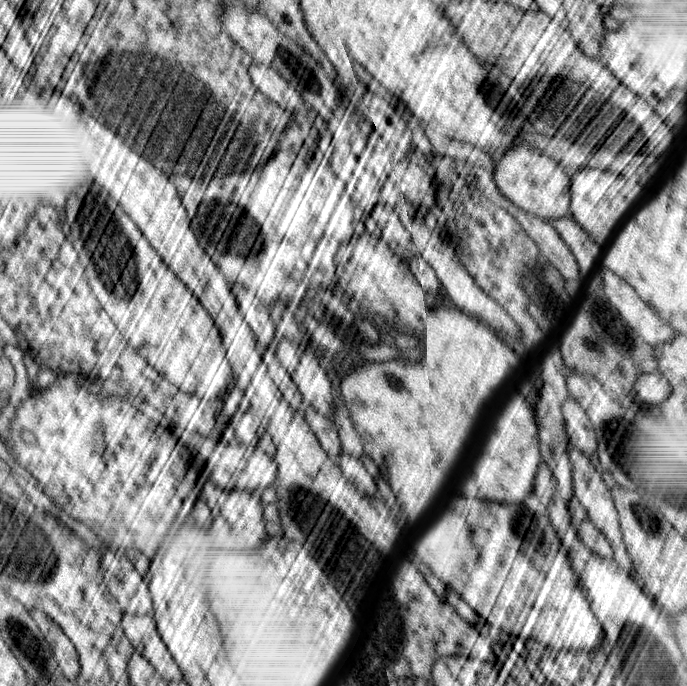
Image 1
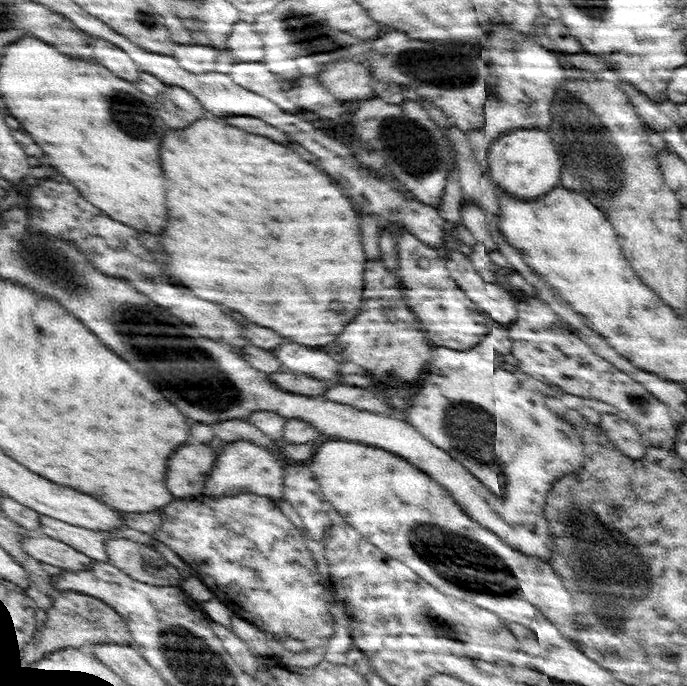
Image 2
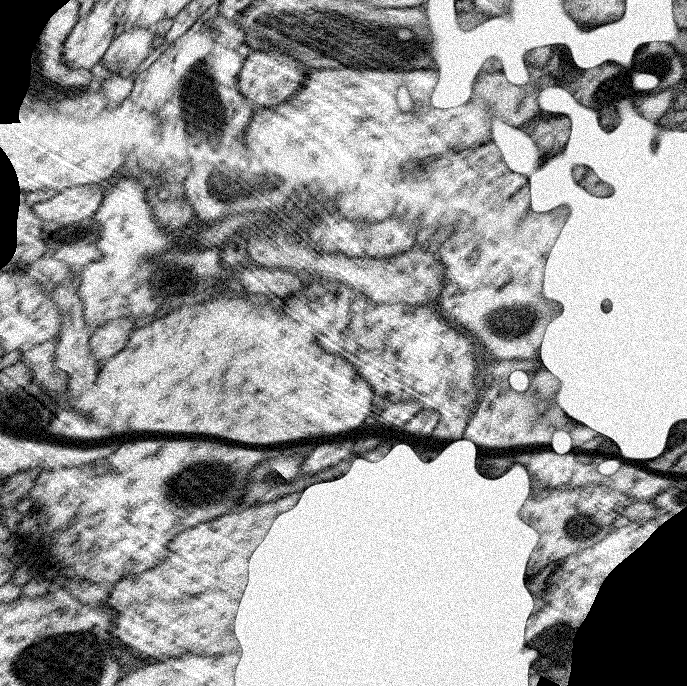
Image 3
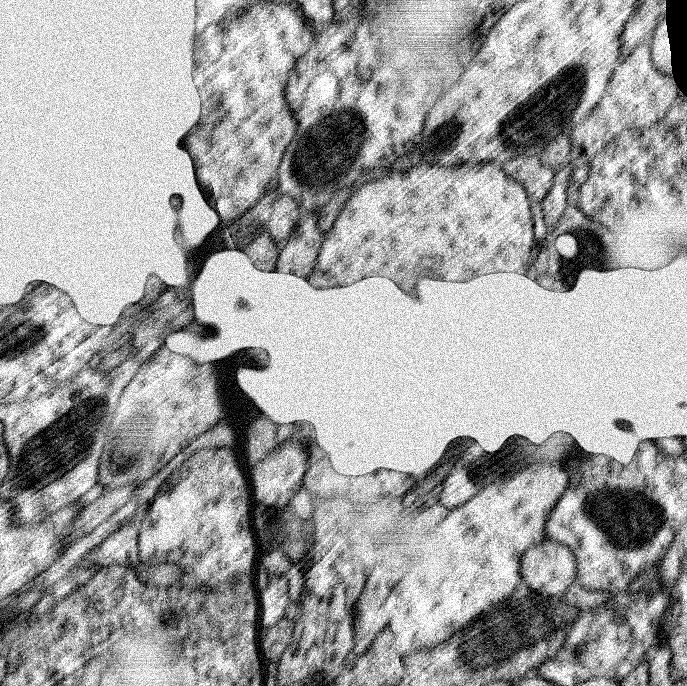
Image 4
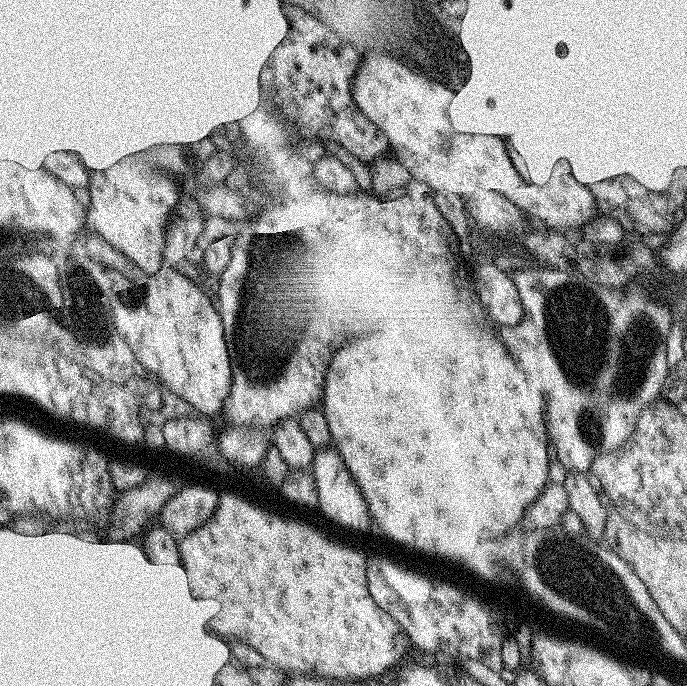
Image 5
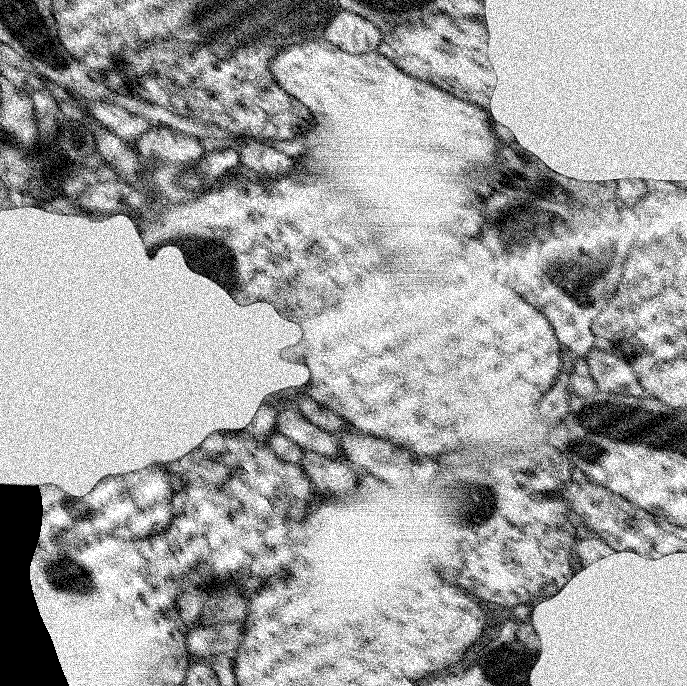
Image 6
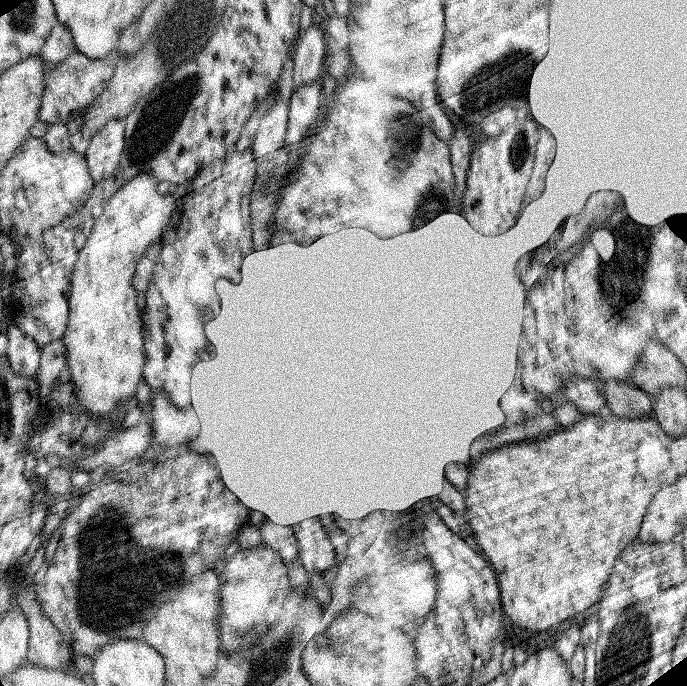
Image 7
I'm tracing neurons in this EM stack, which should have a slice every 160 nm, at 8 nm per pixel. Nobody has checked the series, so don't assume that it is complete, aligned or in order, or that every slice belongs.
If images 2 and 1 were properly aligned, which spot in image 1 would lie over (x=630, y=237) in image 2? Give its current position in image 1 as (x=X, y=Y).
(x=477, y=45)

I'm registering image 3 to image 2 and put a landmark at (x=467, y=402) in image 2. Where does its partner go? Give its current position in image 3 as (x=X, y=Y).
(x=476, y=313)

